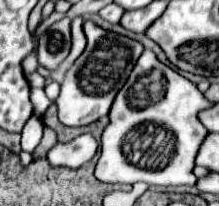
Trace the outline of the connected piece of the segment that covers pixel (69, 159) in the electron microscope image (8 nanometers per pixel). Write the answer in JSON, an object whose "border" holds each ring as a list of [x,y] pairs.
{"border":[[[81,135],[77,139],[73,139],[71,143],[57,143],[47,159],[51,167],[66,166],[72,169],[77,169],[83,164],[90,161],[97,151],[97,143],[91,135]]]}

